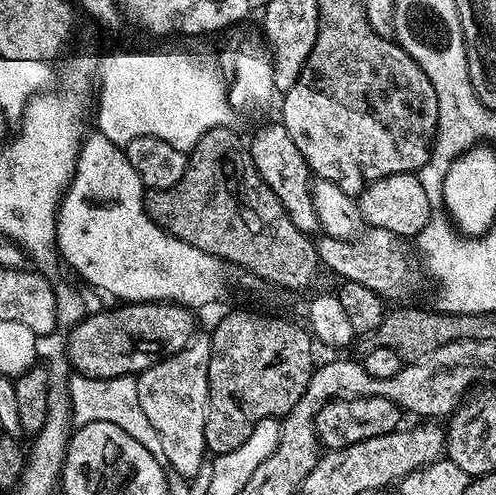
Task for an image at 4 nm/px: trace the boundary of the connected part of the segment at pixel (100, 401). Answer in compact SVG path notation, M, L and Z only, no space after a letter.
M79 374L71 375L67 381L69 388L71 421L77 426L87 426L90 423L112 423L124 429L134 440L151 452L152 458L160 466L167 467L167 456L161 443L160 434L149 423L144 408L140 405L137 379L133 375L112 378L92 378Z

